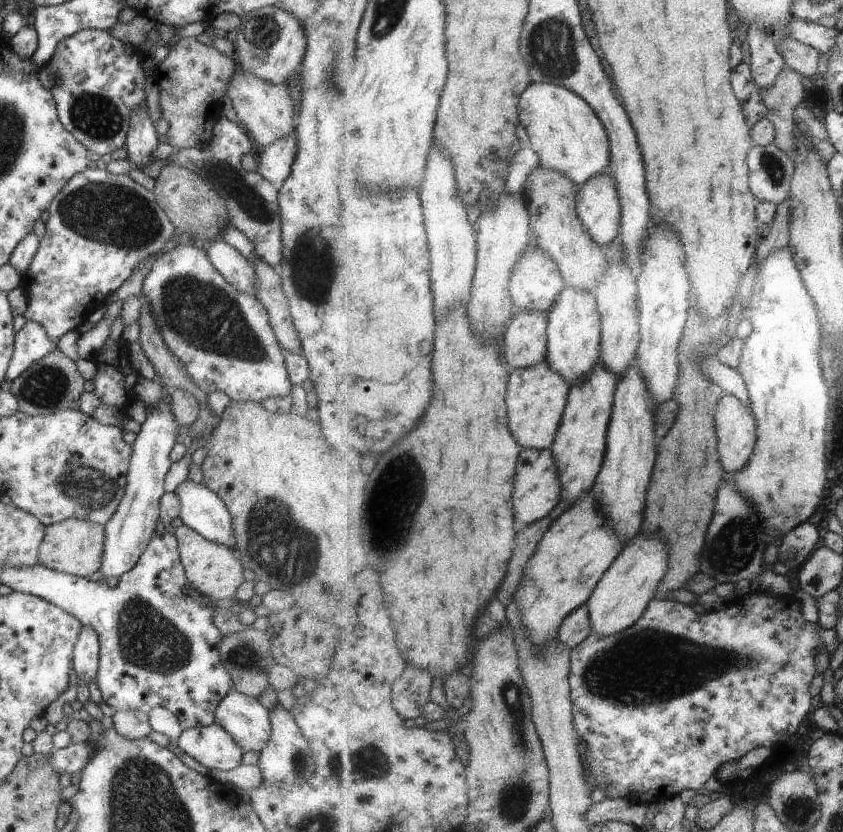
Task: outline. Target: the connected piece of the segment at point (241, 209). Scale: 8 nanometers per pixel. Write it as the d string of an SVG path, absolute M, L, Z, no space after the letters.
M221 114L213 125L207 145L179 149L168 156L167 162L185 167L209 183L216 195L224 200L231 224L254 244L254 253L259 260L277 267L282 257L277 185L271 184L255 171L246 172L241 168L239 161L250 148L251 140L244 130Z

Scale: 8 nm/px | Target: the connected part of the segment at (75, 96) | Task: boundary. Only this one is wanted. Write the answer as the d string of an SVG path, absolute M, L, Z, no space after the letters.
M81 29L68 37L59 39L47 64L54 74L57 84L48 91L53 95L57 118L63 128L82 144L88 152L101 156L124 146L129 117L132 109L145 104L143 91L143 70L140 66L139 48L126 45L110 35L106 29Z

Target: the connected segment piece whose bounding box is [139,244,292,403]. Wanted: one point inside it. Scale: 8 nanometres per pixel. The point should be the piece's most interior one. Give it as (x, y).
(223, 338)

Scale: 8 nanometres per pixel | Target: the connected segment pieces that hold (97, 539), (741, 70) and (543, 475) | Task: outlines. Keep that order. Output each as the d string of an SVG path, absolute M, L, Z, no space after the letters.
M68 518L45 527L36 562L54 571L87 577L100 567L103 541L104 525Z
M741 63L736 69L733 69L733 90L741 101L750 128L765 119L769 111L768 106L765 106L761 100L760 88L755 82L752 69L747 64Z
M524 449L516 464L515 480L515 508L517 508L517 520L525 524L533 524L544 519L547 514L555 510L555 506L562 500L562 484L556 465L556 457L552 449L537 450Z

